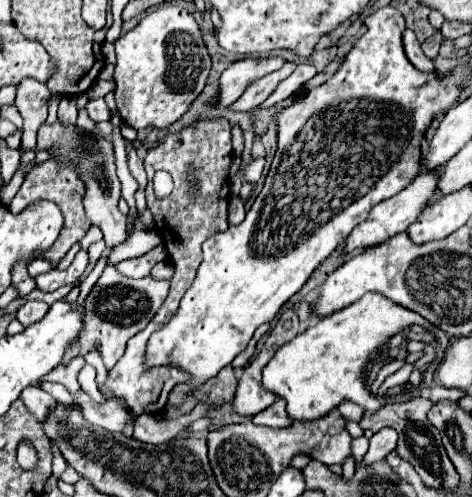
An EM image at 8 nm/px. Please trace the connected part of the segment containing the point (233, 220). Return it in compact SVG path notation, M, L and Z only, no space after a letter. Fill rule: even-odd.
M232 196L229 199L228 206L228 222L229 225L238 225L240 224L246 215L246 210L244 206L244 201L239 196Z

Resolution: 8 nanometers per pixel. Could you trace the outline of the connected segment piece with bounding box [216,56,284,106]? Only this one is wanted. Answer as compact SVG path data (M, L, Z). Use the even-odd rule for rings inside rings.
M244 58L238 62L232 62L220 76L220 86L218 86L218 98L216 106L230 106L240 94L244 92L246 86L250 86L254 80L276 72L284 64L282 58Z

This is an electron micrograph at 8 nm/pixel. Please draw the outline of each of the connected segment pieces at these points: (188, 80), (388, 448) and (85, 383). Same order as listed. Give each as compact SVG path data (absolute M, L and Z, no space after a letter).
M162 4L148 12L136 28L116 42L116 108L124 124L140 130L146 126L168 128L184 116L200 96L210 74L210 54L198 22L184 4Z
M382 428L370 438L370 450L364 456L366 464L374 464L378 460L384 460L394 448L396 448L398 434L394 428Z
M86 364L80 372L78 372L78 382L80 382L80 388L84 392L88 392L94 400L104 400L104 396L98 392L98 386L96 386L96 370Z

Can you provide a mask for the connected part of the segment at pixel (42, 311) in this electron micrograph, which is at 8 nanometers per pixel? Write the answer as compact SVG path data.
M28 300L24 306L18 308L18 314L16 318L24 324L24 326L30 326L38 320L42 320L46 314L48 314L50 306L46 302L34 302L34 300Z

